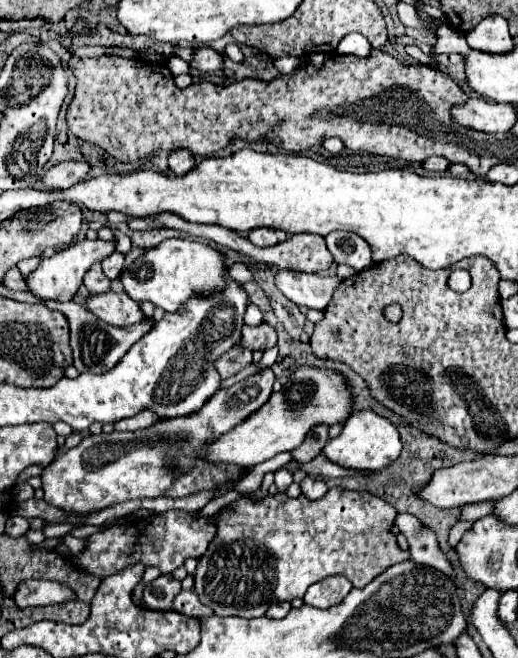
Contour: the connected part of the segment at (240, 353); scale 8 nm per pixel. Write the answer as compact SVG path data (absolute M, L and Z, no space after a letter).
M241 345L231 347L227 353L223 353L215 361L215 369L221 375L221 379L227 379L227 377L239 373L247 365L251 365L251 351L245 349L245 347L241 347Z

